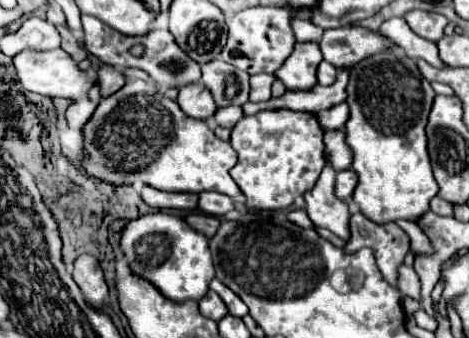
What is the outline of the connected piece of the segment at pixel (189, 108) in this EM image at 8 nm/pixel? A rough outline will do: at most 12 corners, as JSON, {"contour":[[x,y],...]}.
{"contour":[[202,83],[180,89],[178,105],[188,117],[208,119],[216,103]]}

